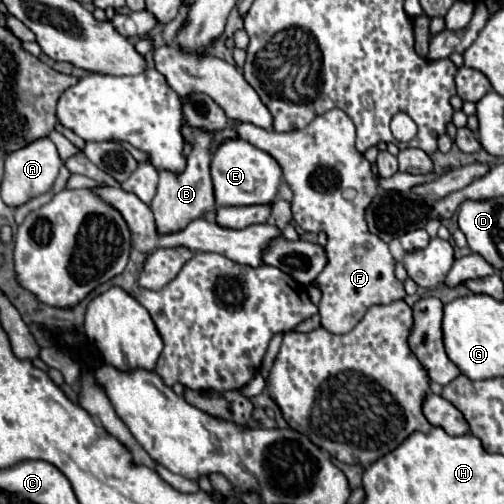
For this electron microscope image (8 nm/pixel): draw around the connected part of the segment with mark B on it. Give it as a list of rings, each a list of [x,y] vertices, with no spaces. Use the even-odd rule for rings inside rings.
[[[182,121],[182,133],[184,141],[190,143],[192,151],[186,159],[184,173],[168,173],[168,169],[160,171],[160,183],[158,191],[150,203],[156,225],[160,233],[174,233],[184,229],[192,219],[204,217],[214,221],[216,219],[216,201],[212,191],[212,179],[210,179],[210,143],[216,139],[216,133],[204,133],[204,129],[192,129],[186,121]]]

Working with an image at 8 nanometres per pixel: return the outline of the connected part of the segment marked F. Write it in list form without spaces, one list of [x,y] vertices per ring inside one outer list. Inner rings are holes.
[[[332,109],[316,117],[308,127],[290,133],[268,131],[242,121],[234,121],[232,129],[240,139],[270,153],[282,167],[284,181],[294,191],[294,223],[304,231],[324,231],[328,235],[328,243],[324,247],[328,263],[314,281],[314,285],[322,291],[318,309],[324,329],[330,333],[348,333],[362,321],[364,313],[372,305],[388,305],[406,297],[404,283],[394,275],[396,261],[388,243],[374,233],[368,233],[364,213],[380,185],[372,165],[354,145],[354,123],[344,111]],[[346,191],[352,191],[350,199],[346,199]]]

